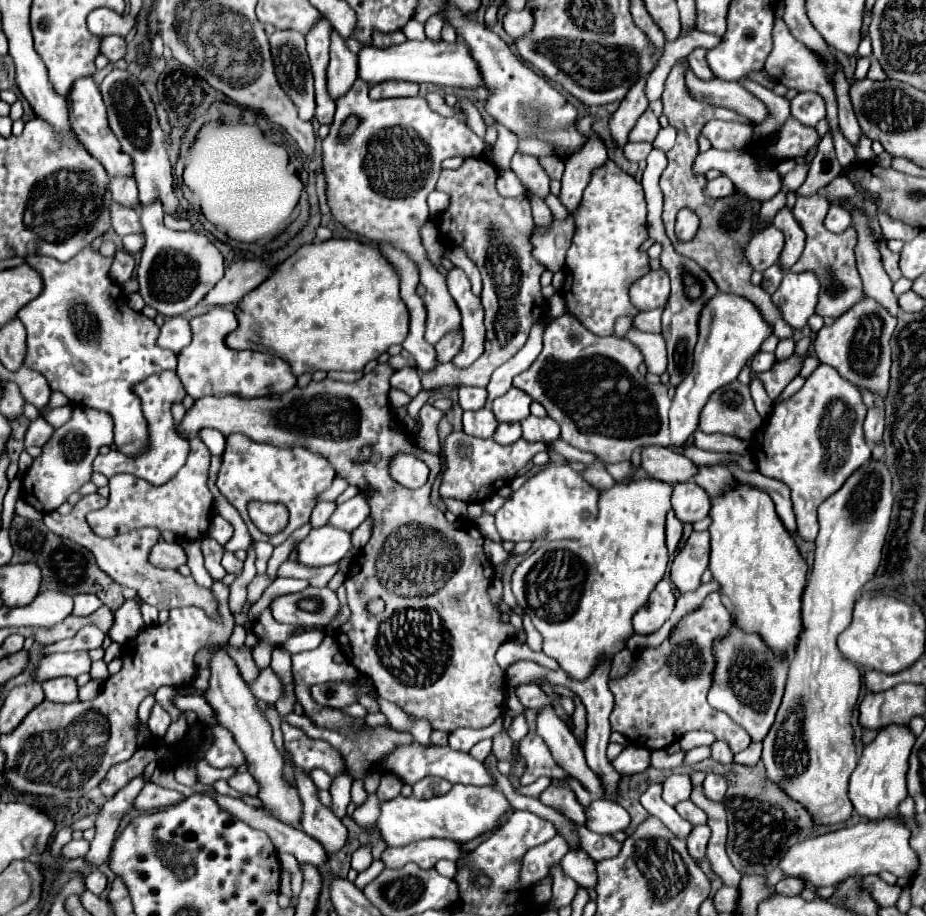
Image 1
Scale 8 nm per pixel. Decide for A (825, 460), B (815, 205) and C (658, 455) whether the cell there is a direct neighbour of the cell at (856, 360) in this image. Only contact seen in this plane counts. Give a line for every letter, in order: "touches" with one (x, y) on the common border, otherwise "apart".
A: touches (841, 375)
B: touches (851, 307)
C: apart

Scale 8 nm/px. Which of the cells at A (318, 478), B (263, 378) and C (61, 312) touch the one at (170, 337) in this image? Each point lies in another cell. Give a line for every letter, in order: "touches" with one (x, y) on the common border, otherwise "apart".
A: apart
B: touches (191, 336)
C: touches (163, 347)

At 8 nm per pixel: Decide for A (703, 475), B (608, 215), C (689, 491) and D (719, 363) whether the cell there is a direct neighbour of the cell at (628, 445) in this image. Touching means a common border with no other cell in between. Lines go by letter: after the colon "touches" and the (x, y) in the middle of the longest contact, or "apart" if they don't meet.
A: apart
B: touches (586, 327)
C: apart
D: touches (669, 423)

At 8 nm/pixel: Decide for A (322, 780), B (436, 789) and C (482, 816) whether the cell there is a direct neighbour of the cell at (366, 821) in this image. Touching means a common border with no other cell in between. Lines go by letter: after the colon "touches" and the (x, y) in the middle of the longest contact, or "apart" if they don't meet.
A: apart
B: apart
C: touches (378, 816)

